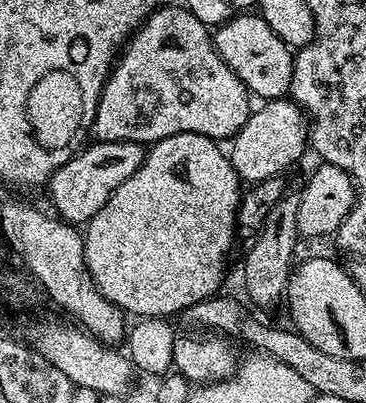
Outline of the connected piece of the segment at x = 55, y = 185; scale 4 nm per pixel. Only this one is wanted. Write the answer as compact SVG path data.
M105 140L92 145L92 148L84 152L82 149L69 162L62 164L49 181L51 200L56 208L54 211L58 219L66 220L68 224L86 225L93 214L97 214L97 210L109 202L113 190L117 190L117 186L121 186L121 182L125 182L125 178L129 178L143 164L144 145L128 140Z

